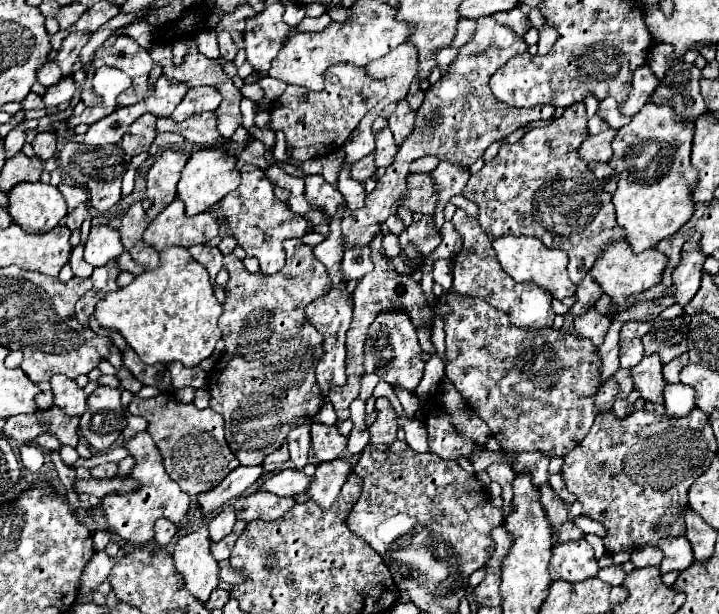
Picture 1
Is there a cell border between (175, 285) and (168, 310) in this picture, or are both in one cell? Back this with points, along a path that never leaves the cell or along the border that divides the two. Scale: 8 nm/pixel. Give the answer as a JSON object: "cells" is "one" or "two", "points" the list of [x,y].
{"cells":"one","points":[[166,304]]}

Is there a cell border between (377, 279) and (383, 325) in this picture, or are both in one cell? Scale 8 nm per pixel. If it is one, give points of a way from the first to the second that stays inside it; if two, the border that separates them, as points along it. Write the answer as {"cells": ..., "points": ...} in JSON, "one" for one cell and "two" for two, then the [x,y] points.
{"cells":"two","points":[[367,373],[364,368],[365,343],[370,326],[380,314],[403,310],[408,313],[414,328],[417,330]]}

